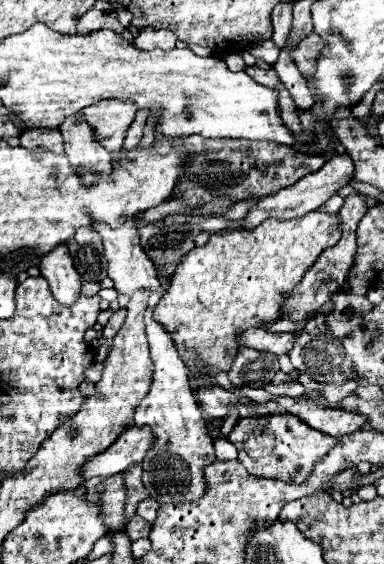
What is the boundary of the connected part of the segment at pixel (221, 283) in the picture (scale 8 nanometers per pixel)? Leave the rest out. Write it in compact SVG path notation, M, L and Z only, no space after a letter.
M313 210L301 218L291 220L269 218L253 230L239 226L243 226L241 220L229 220L223 234L211 234L205 246L187 252L177 264L177 270L171 276L171 284L153 312L153 318L161 320L161 324L165 324L165 328L169 328L169 332L173 334L179 354L191 370L197 370L193 364L193 356L197 354L205 364L227 372L229 360L233 360L233 352L237 352L239 348L235 334L251 326L275 322L281 316L283 292L293 290L295 284L301 282L305 272L315 264L319 254L325 248L337 244L341 236L339 216L321 210Z

